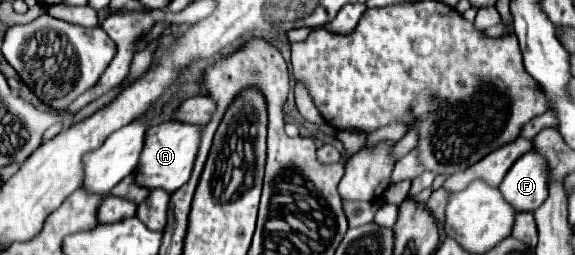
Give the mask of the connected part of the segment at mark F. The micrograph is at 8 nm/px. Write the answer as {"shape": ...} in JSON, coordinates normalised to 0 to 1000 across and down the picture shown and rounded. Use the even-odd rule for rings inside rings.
{"shape":[[[930,596],[906,612],[875,698],[868,753],[896,831],[934,824],[951,776],[948,620]]]}

